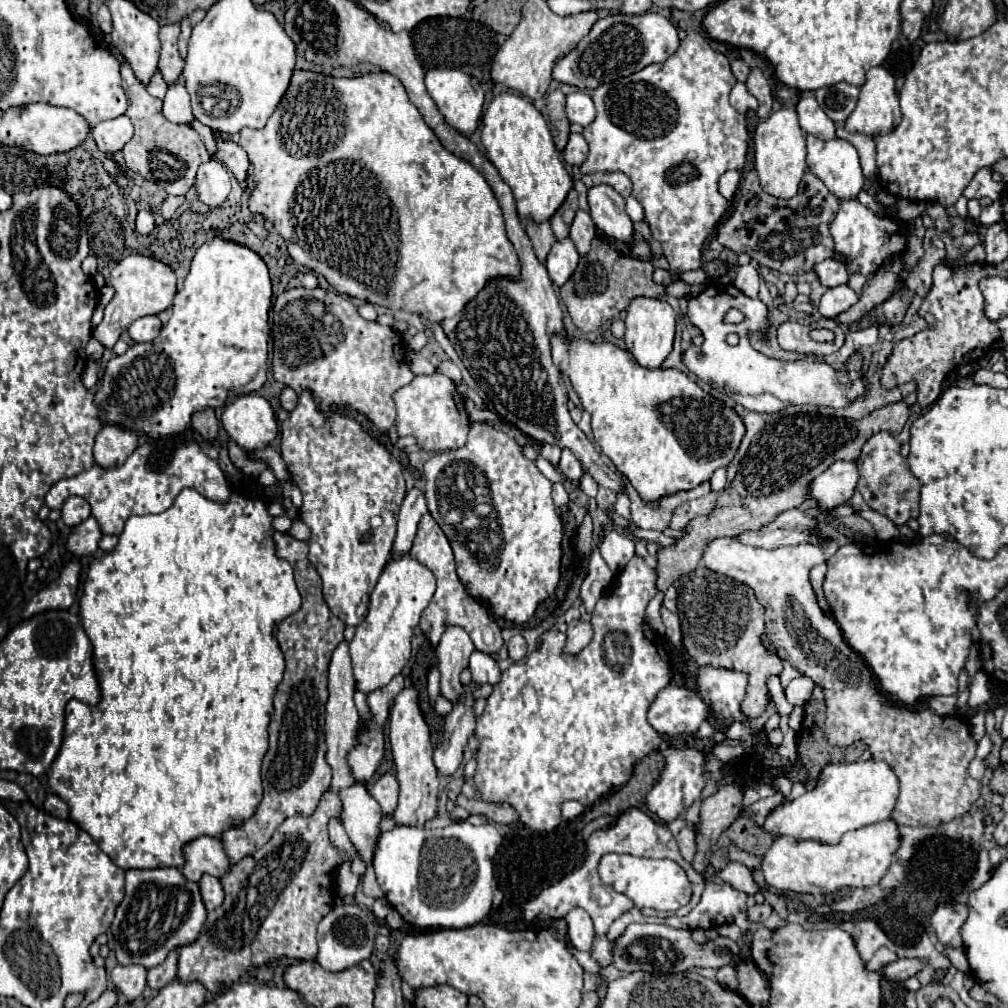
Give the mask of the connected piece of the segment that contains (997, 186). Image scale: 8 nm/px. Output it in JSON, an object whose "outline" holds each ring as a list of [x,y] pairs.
{"outline":[[[981,169],[973,181],[967,185],[965,189],[965,197],[967,199],[981,199],[981,197],[991,197],[993,201],[997,201],[1003,193],[1003,183],[995,183],[991,179],[991,171],[989,169]]]}

